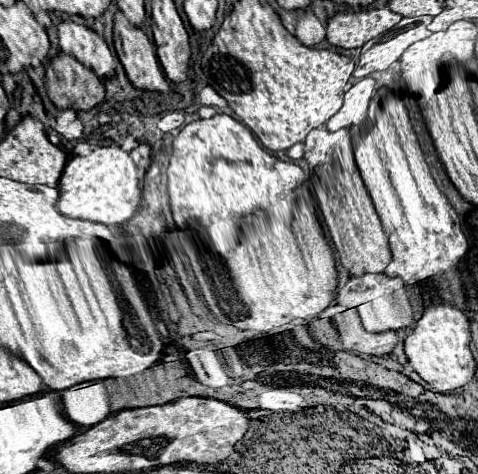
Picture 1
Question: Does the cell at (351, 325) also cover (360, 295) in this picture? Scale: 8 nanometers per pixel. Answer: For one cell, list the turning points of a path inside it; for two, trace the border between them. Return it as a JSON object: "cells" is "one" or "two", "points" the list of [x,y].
{"cells":"two","points":[[346,308],[358,310],[364,329],[370,333],[381,333],[391,330],[400,333]]}

